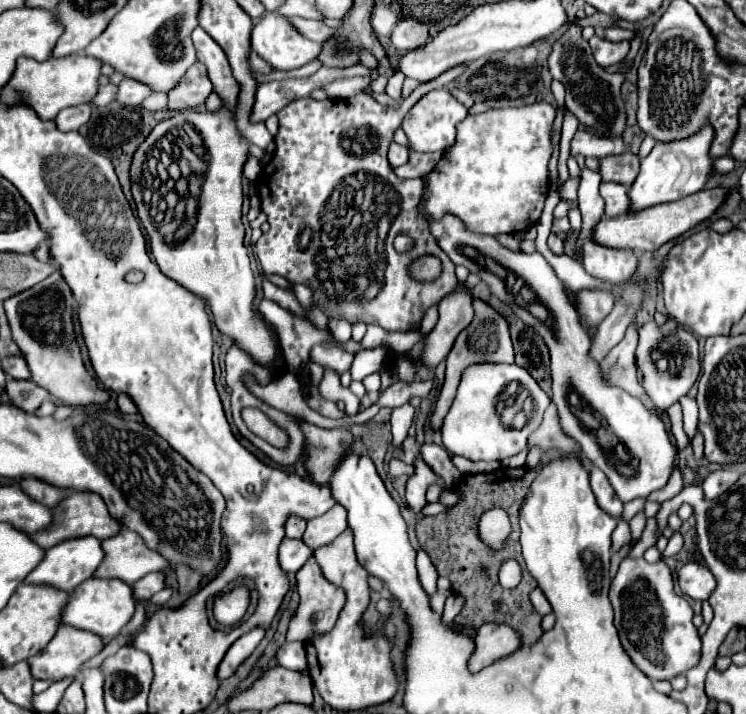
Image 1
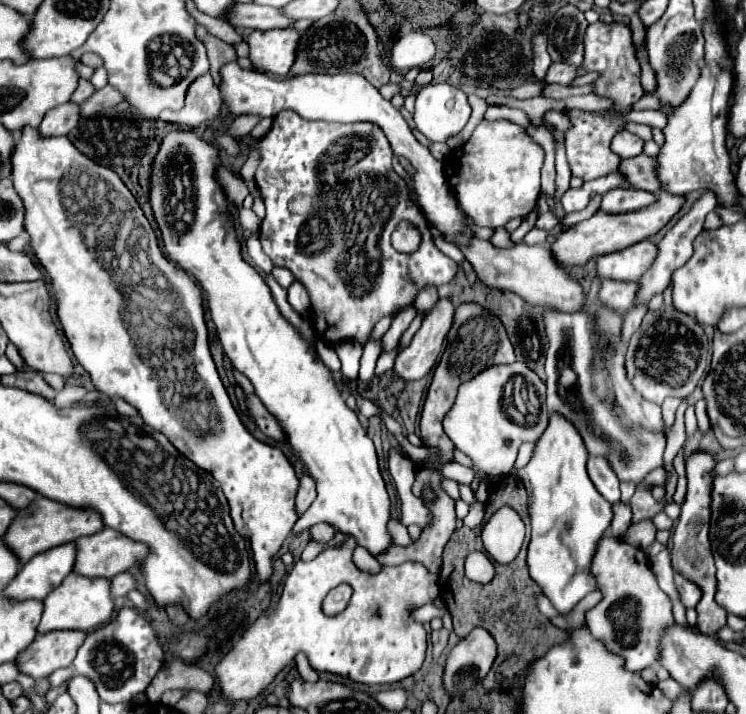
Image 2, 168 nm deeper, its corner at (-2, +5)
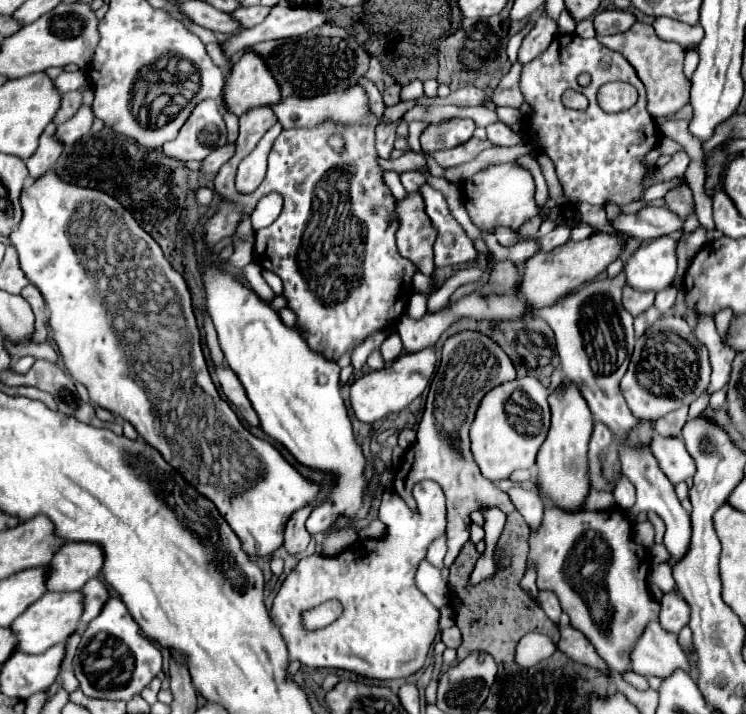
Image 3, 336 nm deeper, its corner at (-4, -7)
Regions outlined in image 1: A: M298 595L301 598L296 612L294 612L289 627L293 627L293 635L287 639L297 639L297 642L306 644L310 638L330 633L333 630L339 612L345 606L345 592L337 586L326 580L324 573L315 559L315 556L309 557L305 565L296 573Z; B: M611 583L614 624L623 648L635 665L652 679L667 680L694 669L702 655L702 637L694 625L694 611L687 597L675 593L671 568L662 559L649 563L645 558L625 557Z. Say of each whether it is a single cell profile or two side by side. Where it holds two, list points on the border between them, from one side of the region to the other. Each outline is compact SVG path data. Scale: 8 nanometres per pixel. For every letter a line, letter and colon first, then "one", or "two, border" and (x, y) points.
A: one
B: one

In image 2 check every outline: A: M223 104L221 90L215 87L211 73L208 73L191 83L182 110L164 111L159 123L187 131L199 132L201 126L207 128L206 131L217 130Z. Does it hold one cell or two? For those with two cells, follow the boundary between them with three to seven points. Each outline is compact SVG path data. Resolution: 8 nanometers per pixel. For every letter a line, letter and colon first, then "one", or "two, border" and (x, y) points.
A: one

